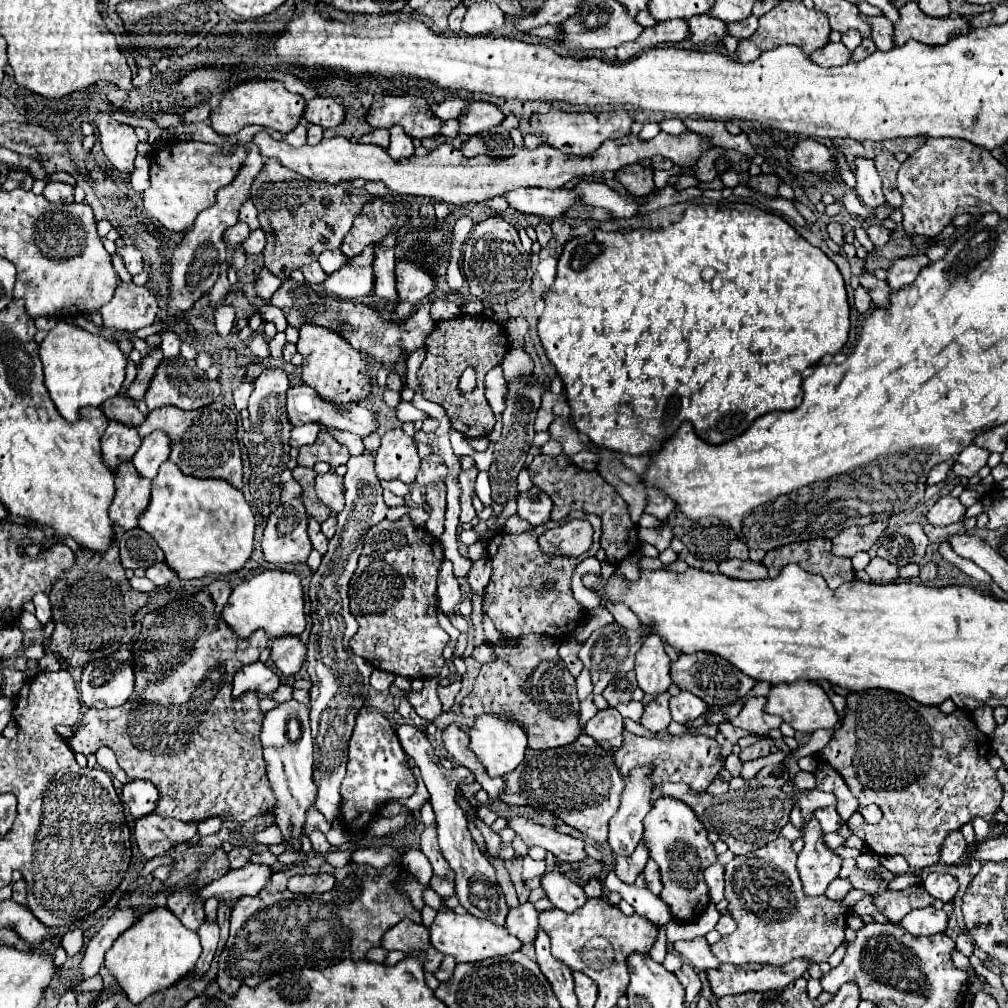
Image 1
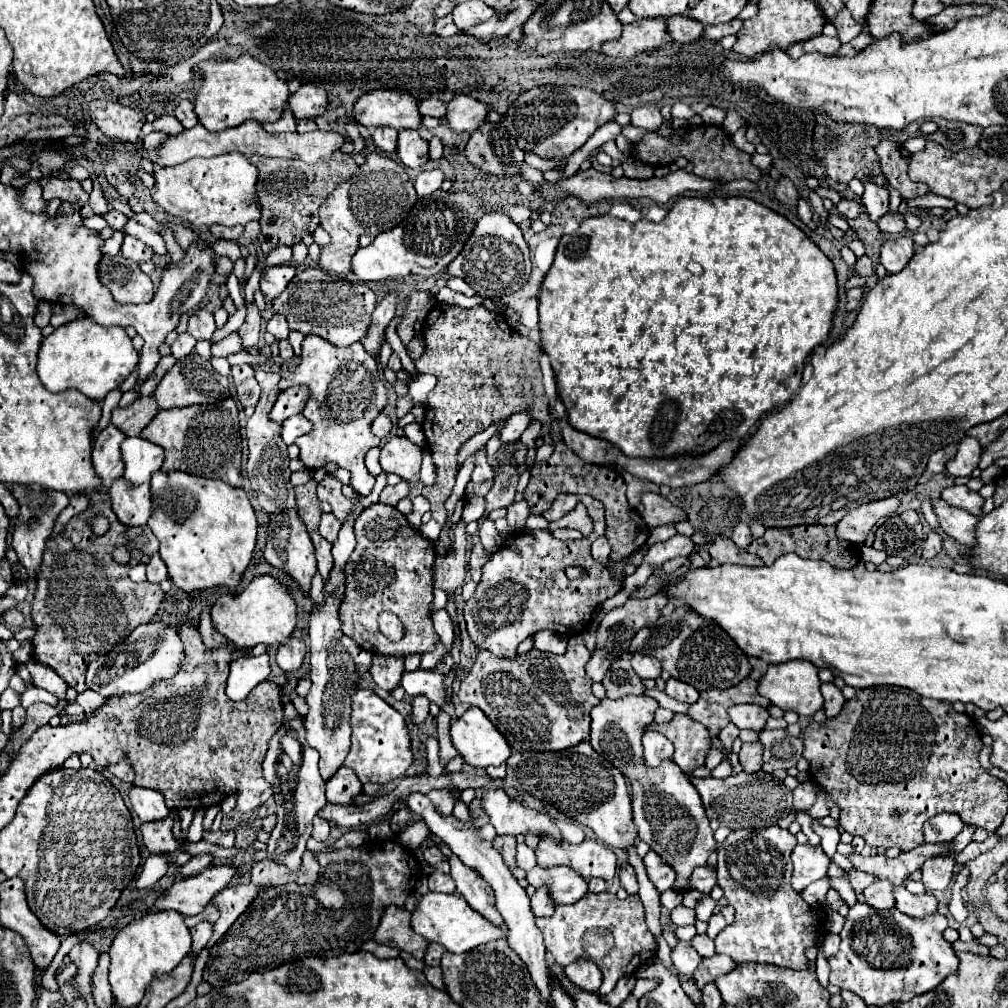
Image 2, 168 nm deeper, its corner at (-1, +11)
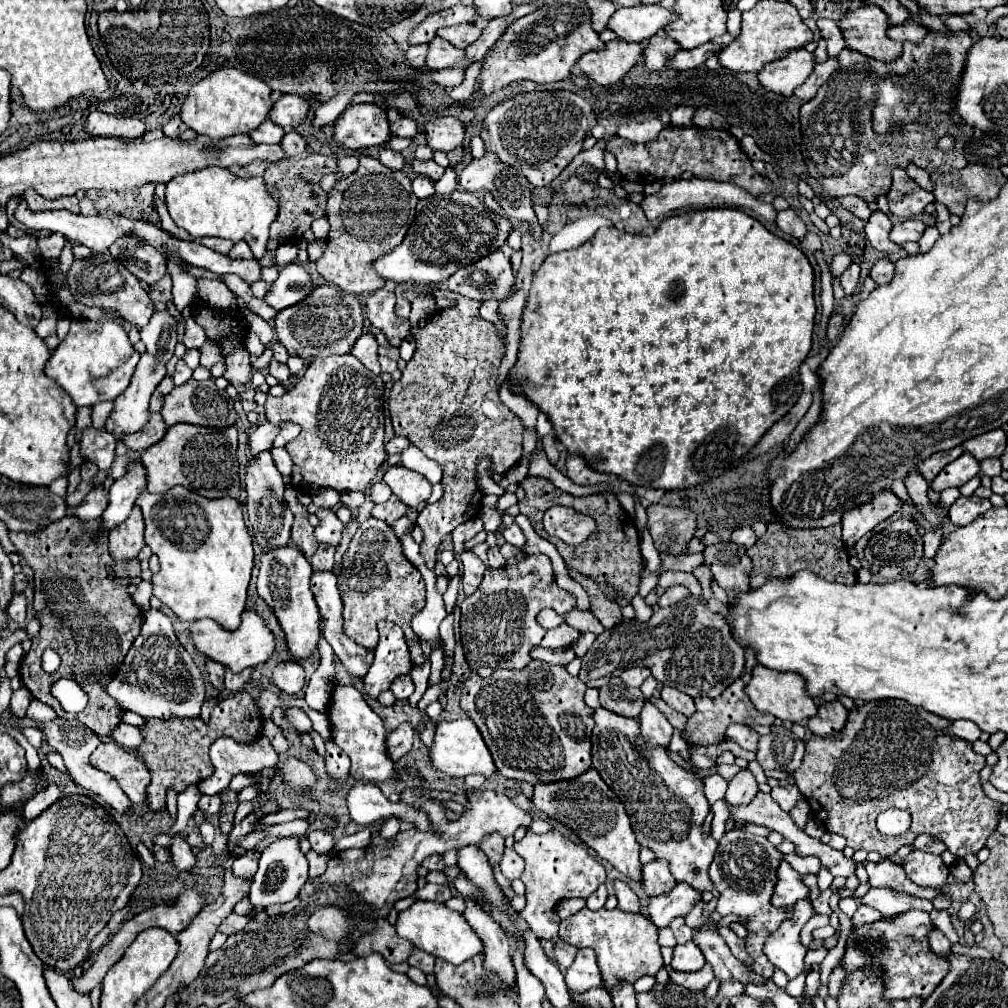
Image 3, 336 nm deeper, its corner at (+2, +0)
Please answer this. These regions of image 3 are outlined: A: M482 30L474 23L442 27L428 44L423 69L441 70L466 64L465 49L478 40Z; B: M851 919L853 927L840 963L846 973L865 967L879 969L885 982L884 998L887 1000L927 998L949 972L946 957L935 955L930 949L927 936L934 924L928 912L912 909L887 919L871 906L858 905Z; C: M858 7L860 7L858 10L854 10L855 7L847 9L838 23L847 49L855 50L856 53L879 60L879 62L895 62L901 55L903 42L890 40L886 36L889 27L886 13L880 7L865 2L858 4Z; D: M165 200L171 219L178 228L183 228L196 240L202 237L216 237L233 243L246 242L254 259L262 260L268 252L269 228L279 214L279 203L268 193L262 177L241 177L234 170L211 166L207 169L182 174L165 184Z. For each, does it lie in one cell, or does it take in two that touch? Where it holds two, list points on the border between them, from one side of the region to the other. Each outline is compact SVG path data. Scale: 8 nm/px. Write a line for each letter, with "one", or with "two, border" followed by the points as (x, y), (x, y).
A: two, border (435, 37), (439, 36), (456, 48), (464, 49)
B: two, border (883, 918), (871, 923), (853, 926)
C: one
D: one

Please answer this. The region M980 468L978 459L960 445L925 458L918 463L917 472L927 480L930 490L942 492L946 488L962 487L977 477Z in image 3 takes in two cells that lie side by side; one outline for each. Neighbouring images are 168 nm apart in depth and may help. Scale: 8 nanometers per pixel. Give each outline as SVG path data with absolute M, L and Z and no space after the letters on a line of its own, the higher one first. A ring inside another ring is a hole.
M962 445L951 448L947 451L941 451L937 454L932 454L931 457L925 458L917 466L917 472L920 472L927 482L932 482L932 479L944 469L945 466L950 464L956 458L964 454L964 447Z
M964 452L942 469L936 477L929 482L929 489L942 492L946 488L960 488L970 479L977 477L981 464L977 458Z

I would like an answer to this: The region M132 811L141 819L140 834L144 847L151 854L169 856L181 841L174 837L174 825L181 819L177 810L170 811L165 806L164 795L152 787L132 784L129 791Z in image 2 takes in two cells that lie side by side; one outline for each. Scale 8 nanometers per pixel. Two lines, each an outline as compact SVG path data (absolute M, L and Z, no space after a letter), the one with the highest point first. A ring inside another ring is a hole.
M132 784L129 791L132 811L137 814L142 823L161 820L170 814L165 806L164 795L152 787L141 787Z
M173 810L164 819L142 823L140 834L149 853L169 856L179 849L181 841L174 837L174 825L180 819L177 810Z

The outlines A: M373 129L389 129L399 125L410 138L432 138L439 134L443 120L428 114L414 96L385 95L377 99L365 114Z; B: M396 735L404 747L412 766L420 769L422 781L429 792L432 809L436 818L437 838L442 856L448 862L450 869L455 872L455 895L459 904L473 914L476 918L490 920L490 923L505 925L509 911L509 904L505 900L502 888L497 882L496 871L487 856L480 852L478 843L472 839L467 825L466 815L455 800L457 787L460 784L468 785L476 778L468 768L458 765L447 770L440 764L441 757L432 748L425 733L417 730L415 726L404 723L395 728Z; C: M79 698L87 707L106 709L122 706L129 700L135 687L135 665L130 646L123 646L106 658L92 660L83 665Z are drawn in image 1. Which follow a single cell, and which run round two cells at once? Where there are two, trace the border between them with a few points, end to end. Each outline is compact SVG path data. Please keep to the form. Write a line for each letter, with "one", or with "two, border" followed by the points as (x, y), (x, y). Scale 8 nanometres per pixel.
A: one
B: one
C: one

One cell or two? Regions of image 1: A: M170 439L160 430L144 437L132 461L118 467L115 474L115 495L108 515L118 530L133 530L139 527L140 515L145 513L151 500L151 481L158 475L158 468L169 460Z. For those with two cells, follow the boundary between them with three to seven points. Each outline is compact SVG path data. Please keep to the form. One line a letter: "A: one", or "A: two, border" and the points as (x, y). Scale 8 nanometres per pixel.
A: two, border (131, 461), (137, 473), (150, 481)

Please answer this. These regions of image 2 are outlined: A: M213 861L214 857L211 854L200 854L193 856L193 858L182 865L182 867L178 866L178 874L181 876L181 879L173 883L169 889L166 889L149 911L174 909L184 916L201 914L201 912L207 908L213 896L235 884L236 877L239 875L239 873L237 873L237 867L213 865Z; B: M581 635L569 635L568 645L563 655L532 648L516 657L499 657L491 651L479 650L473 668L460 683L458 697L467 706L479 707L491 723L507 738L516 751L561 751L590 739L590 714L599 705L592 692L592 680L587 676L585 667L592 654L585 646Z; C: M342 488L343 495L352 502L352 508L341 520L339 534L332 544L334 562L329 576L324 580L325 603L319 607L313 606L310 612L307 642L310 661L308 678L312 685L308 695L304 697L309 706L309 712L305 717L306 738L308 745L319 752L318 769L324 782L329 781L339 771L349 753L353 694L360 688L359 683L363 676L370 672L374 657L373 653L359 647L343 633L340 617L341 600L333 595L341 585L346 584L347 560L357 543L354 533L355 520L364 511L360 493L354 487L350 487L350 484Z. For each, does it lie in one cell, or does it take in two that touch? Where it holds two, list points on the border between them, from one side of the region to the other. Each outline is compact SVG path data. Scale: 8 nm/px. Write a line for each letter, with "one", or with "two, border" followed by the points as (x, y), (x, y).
A: two, border (212, 865), (196, 873), (181, 878)
B: one
C: one

